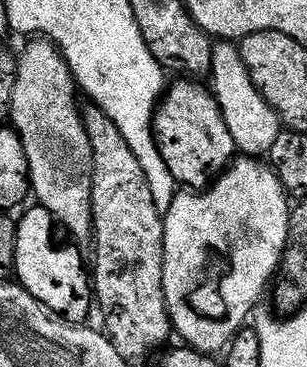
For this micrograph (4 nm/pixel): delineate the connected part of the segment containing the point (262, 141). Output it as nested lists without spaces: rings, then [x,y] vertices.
[[[219,39],[213,43],[212,67],[209,72],[209,87],[219,103],[220,114],[231,132],[234,148],[244,156],[261,157],[268,154],[275,137],[281,130],[277,113],[251,83],[249,72],[242,61],[240,48],[230,40]]]

